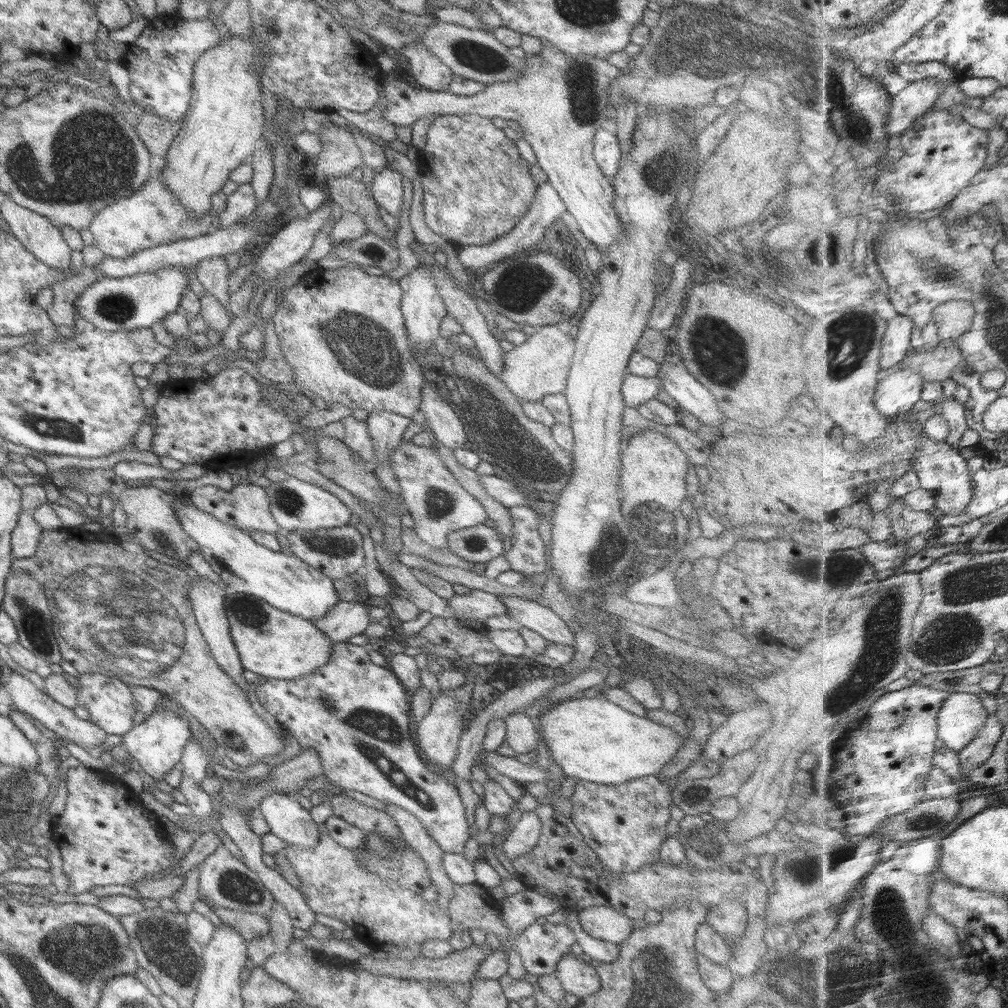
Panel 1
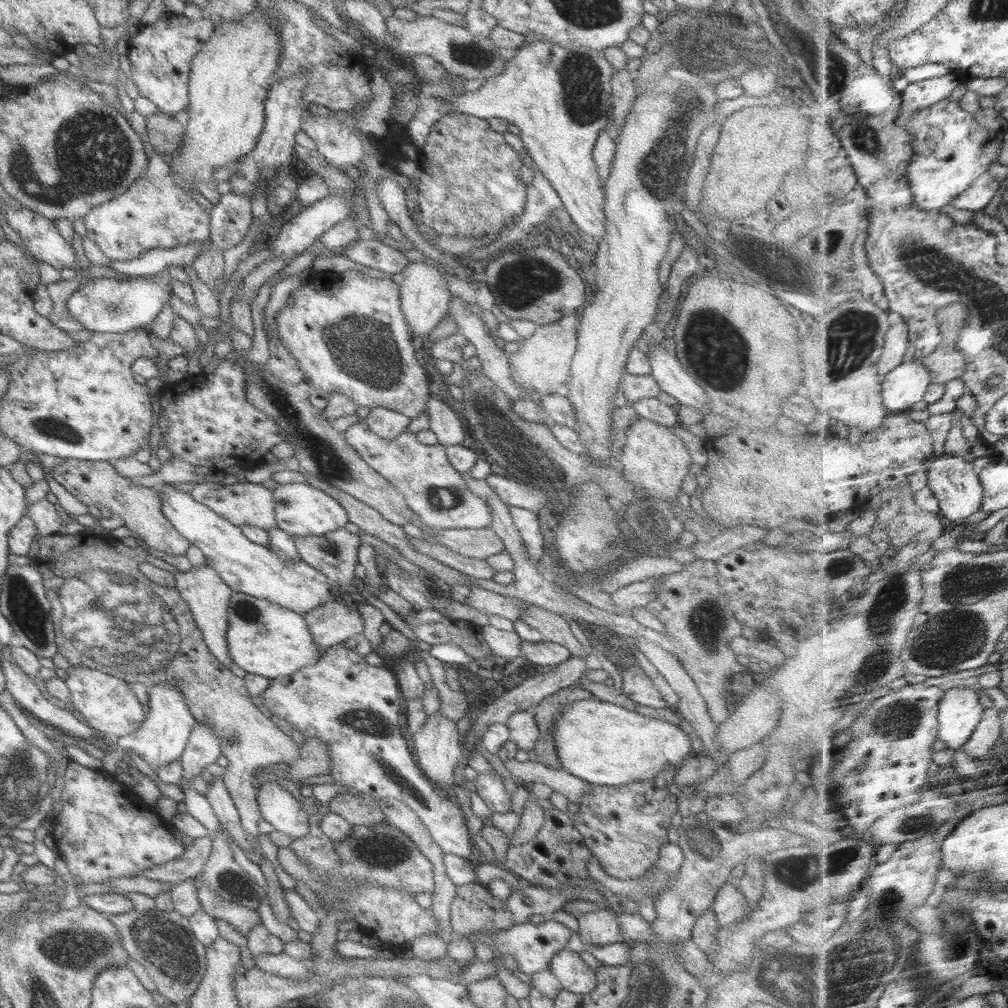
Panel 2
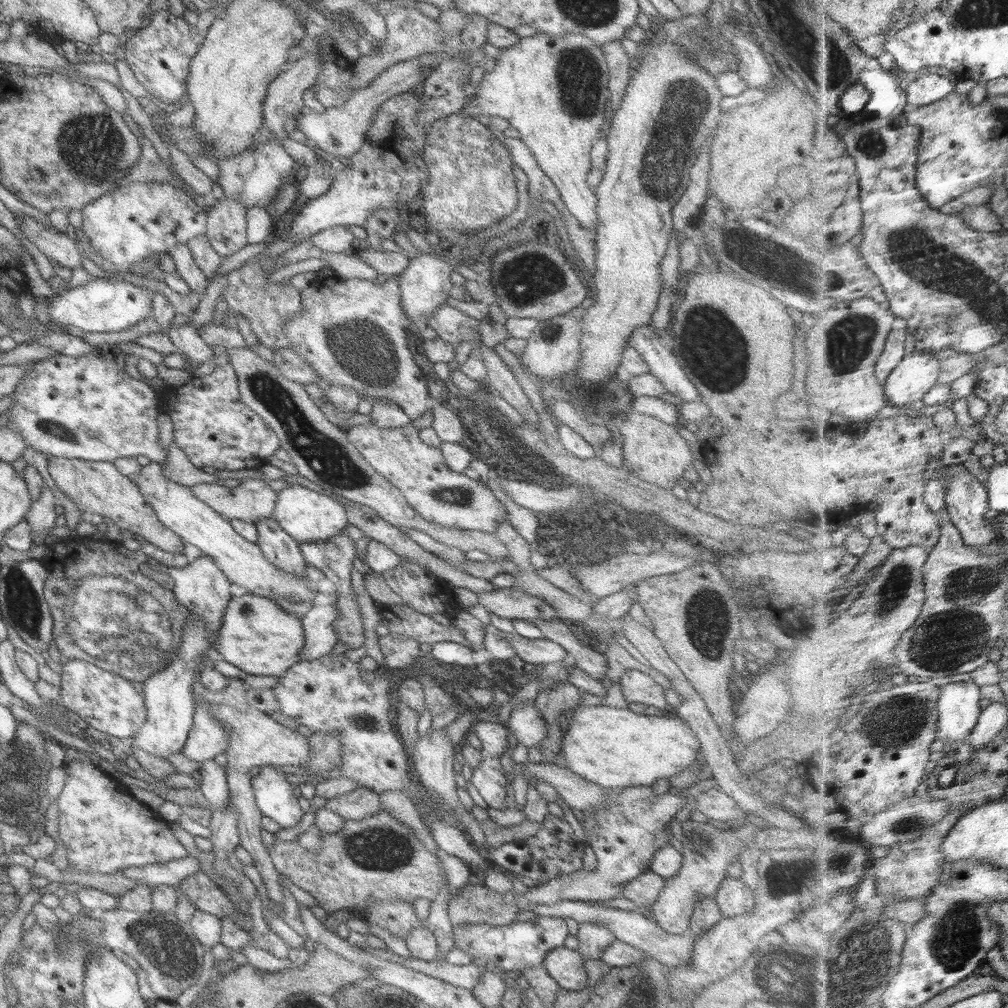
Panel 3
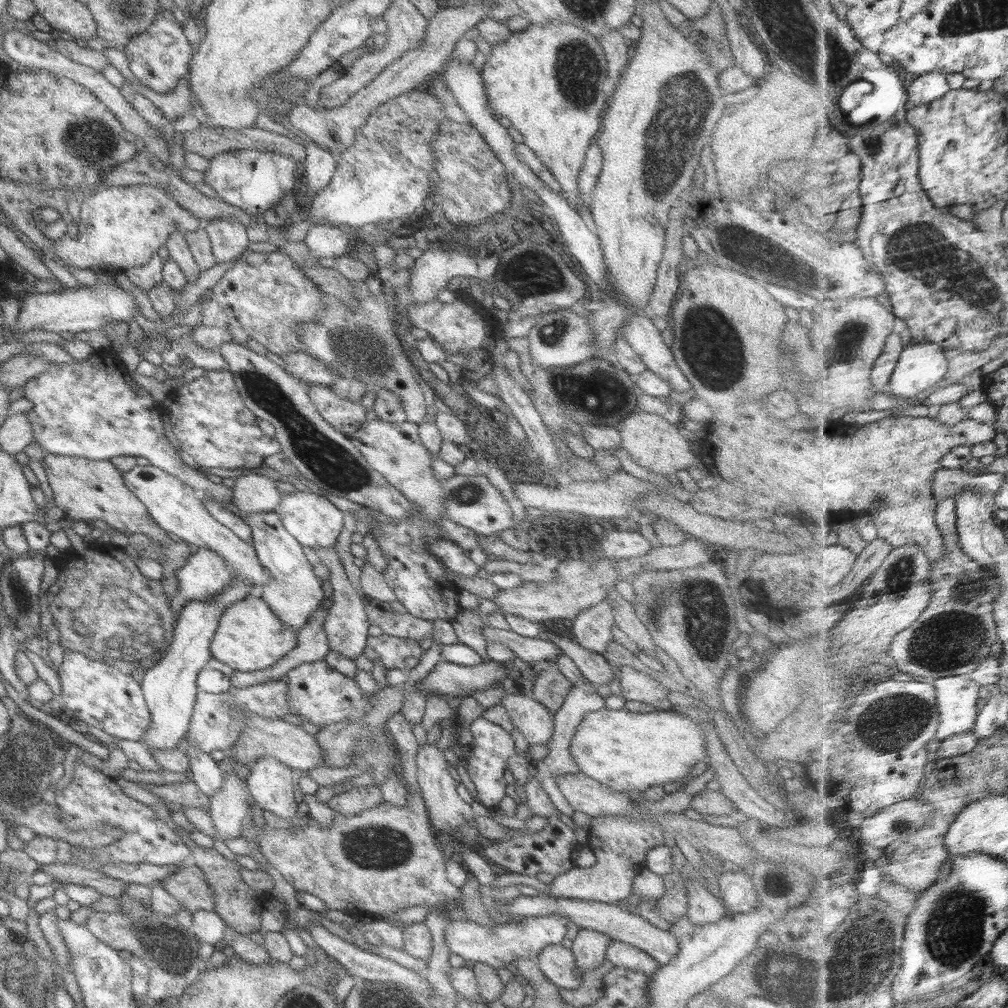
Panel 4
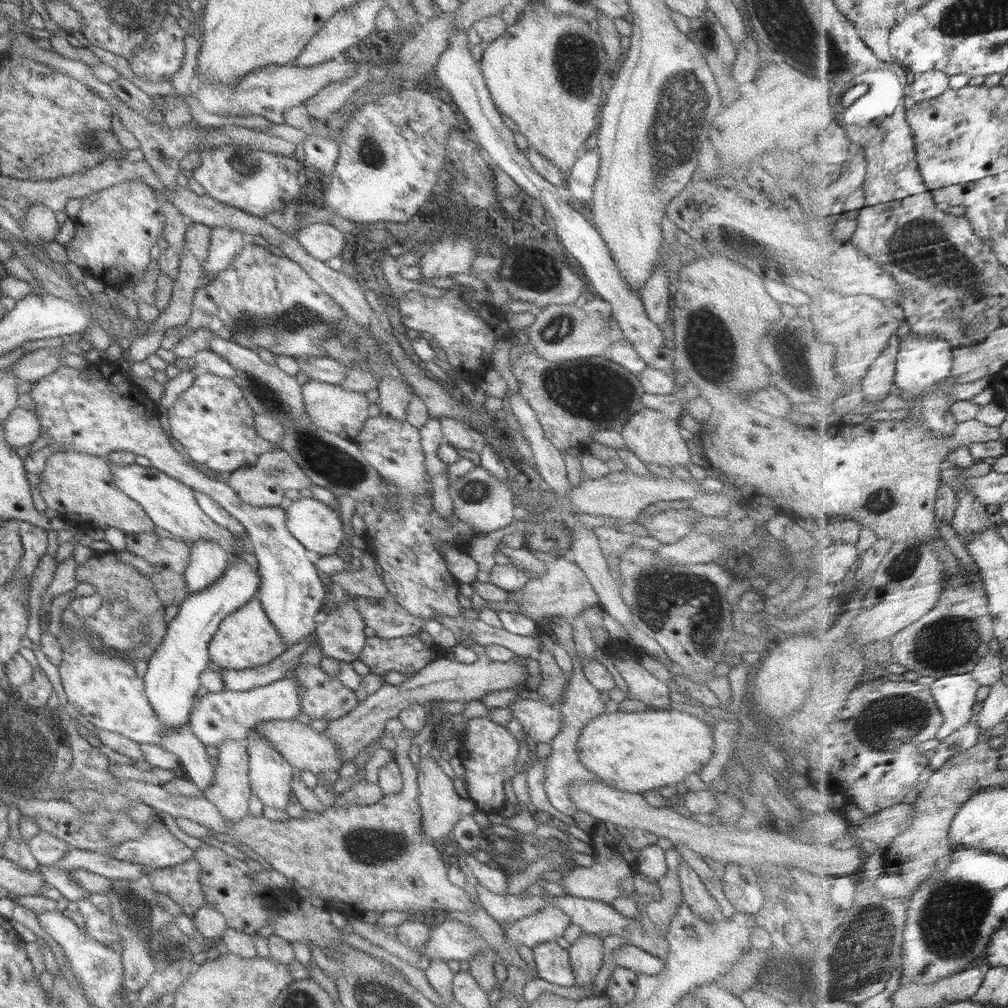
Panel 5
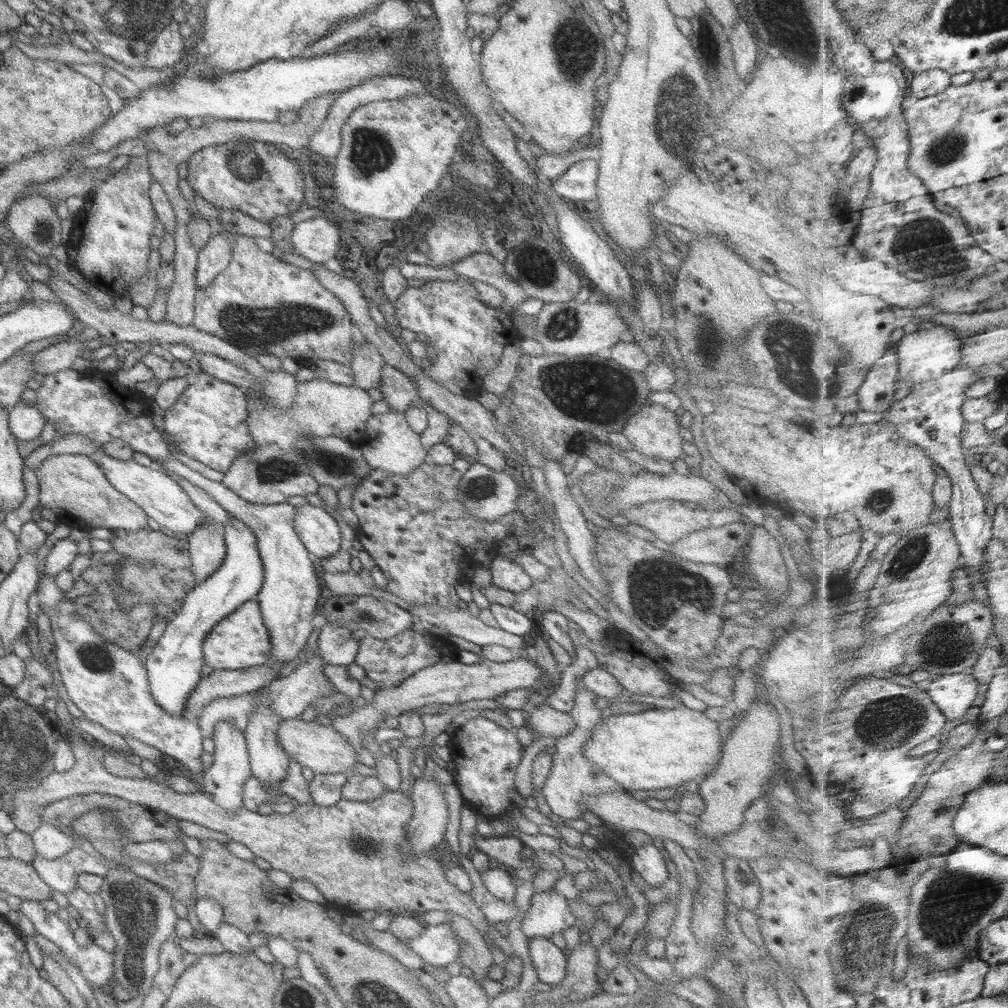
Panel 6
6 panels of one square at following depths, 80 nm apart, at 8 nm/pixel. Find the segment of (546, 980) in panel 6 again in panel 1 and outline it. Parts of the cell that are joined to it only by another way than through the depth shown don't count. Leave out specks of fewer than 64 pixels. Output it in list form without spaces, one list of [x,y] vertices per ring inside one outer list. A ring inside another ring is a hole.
[[[567,953],[555,965],[553,976],[565,994],[581,1000],[599,989],[599,978],[589,963]]]

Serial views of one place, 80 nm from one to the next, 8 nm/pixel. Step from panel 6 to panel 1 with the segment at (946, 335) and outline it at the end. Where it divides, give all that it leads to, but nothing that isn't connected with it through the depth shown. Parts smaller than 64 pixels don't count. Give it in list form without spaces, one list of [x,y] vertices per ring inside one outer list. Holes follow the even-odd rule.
[[[892,370],[876,386],[875,408],[887,418],[908,417],[922,399],[925,379],[914,370]]]

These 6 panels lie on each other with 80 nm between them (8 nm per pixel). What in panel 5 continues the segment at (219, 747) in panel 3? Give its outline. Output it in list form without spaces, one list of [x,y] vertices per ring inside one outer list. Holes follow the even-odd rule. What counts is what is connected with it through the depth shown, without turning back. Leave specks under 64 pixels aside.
[[[294,678],[279,679],[246,691],[222,690],[203,693],[194,699],[188,716],[189,729],[193,736],[205,746],[219,746],[226,740],[244,740],[249,729],[260,721],[291,720],[299,714],[298,684]]]

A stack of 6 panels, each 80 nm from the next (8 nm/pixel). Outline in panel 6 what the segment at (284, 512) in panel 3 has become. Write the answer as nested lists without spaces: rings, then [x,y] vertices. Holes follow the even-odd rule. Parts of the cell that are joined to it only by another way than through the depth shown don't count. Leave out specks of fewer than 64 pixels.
[[[308,503],[295,507],[295,534],[317,558],[335,554],[341,541],[337,522],[325,510]]]

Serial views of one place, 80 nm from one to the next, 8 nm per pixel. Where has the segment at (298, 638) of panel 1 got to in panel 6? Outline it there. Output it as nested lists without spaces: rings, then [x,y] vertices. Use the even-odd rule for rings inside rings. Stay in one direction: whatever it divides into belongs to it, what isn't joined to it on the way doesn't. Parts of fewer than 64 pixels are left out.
[[[247,601],[240,604],[230,615],[220,620],[203,639],[204,664],[212,670],[241,670],[268,662],[270,642],[263,626],[258,604]]]

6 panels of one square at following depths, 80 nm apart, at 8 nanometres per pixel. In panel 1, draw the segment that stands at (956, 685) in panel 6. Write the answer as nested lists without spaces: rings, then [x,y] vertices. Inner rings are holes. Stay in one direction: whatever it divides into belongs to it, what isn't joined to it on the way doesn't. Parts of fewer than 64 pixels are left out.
[[[969,692],[950,693],[938,714],[938,738],[955,752],[961,752],[979,737],[990,718],[978,695]]]

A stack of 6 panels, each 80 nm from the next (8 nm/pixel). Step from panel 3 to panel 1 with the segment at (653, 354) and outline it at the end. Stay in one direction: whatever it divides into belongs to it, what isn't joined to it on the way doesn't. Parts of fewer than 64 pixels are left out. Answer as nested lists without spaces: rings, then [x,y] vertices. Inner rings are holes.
[[[668,356],[658,365],[656,376],[661,379],[661,390],[677,402],[677,409],[689,413],[700,424],[718,428],[724,414],[718,409],[711,393],[686,371],[681,360]]]

